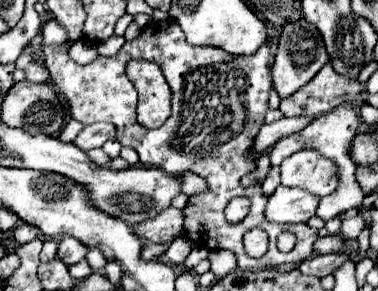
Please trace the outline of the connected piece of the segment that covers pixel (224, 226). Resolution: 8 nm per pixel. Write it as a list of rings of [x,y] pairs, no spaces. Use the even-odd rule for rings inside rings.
[[[173,20],[151,22],[141,30],[141,34],[125,42],[117,56],[101,60],[101,56],[89,64],[79,66],[67,56],[67,44],[57,50],[45,48],[45,66],[51,80],[67,102],[71,118],[81,124],[111,122],[117,128],[117,140],[121,146],[131,146],[139,154],[143,166],[155,166],[165,172],[195,172],[209,182],[209,190],[189,198],[185,214],[185,238],[197,246],[209,250],[227,248],[237,254],[237,264],[241,270],[263,270],[287,262],[301,262],[313,254],[313,242],[317,240],[317,230],[307,224],[269,224],[263,218],[267,196],[263,196],[259,186],[241,188],[239,178],[255,168],[255,158],[249,154],[251,142],[263,124],[267,112],[267,98],[271,92],[271,42],[267,40],[255,54],[245,58],[235,58],[221,48],[213,46],[191,46],[185,40],[183,30]],[[129,60],[153,60],[161,66],[167,84],[173,92],[173,112],[161,128],[149,130],[137,124],[137,92],[127,80],[125,68]],[[235,196],[251,198],[251,210],[245,220],[231,224],[225,220],[225,206]],[[253,228],[263,228],[269,236],[269,250],[263,258],[247,256],[243,248],[245,232]],[[281,232],[293,232],[297,242],[289,254],[277,248],[277,238]]]

